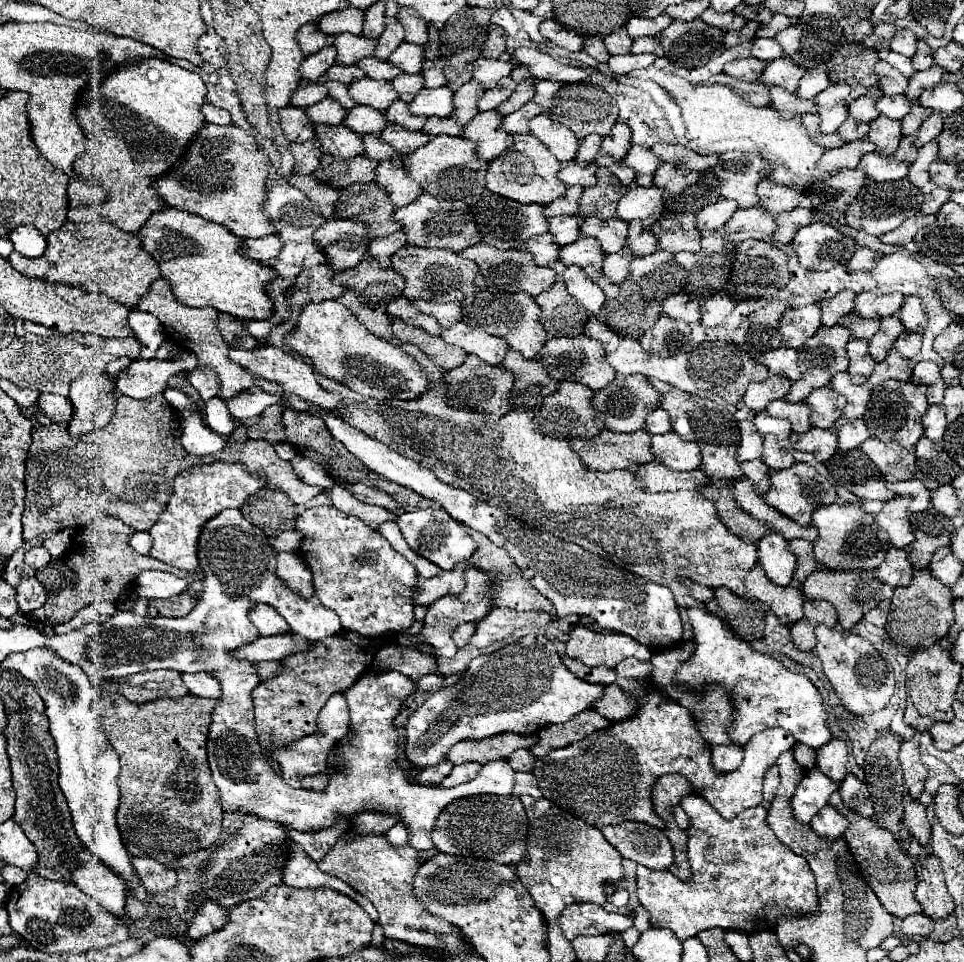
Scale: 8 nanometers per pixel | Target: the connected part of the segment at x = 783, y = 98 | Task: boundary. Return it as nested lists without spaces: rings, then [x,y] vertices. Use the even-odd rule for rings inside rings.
[[[771,87],[771,105],[787,119],[817,111],[813,99],[799,99],[795,93],[787,93],[783,87]]]

